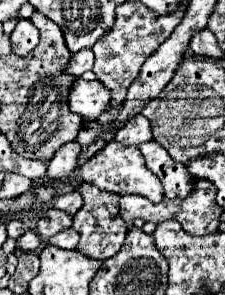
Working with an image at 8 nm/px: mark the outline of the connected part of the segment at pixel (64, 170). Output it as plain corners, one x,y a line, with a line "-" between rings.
67,142
63,144
53,160
49,162
49,168
47,168
47,180
49,182
59,182
59,180
65,180
73,170
75,170
75,162
77,162
77,156
81,152
81,146
79,142

